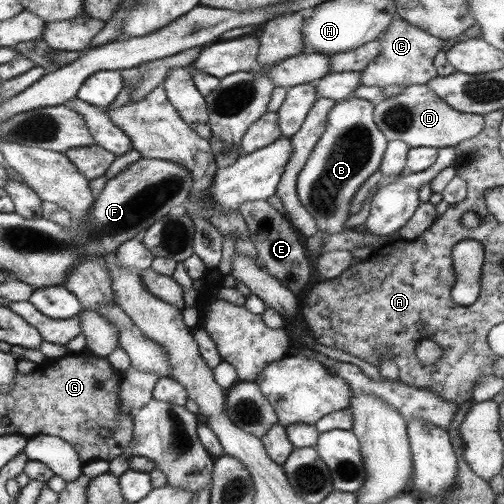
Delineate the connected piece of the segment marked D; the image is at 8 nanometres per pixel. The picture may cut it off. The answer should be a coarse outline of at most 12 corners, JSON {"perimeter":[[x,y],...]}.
{"perimeter":[[426,84],[374,105],[386,141],[454,147],[483,115],[457,112]]}

